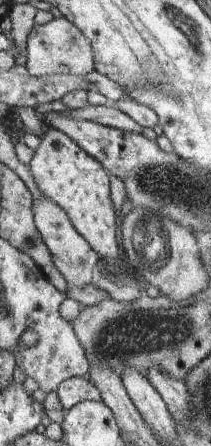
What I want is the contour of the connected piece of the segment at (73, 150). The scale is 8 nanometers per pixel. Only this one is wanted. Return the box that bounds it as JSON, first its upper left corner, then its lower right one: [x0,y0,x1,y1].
[28,128,119,261]

